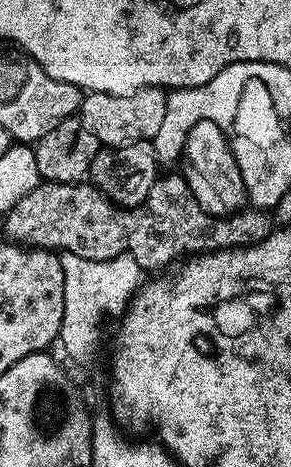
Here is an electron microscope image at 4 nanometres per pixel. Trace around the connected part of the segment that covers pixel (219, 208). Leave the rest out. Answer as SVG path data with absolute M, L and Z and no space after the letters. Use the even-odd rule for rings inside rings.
M202 120L190 128L181 158L181 175L201 204L201 209L215 217L228 217L239 212L248 202L247 188L241 178L240 167L232 155L230 140L224 128L212 120Z

